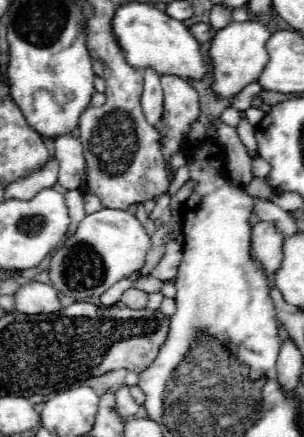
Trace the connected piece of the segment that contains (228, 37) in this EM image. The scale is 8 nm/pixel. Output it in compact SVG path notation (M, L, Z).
M246 20L246 22L230 22L226 28L218 30L212 46L210 46L210 58L214 62L212 66L212 92L216 92L222 98L232 98L236 96L246 84L258 80L260 72L264 70L268 62L268 52L266 52L266 42L272 34L272 28L258 20Z

